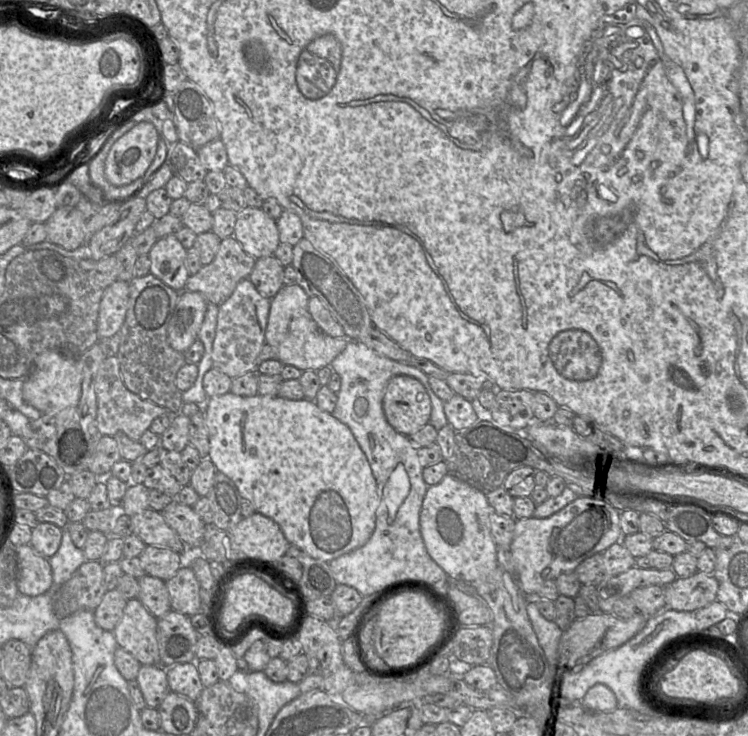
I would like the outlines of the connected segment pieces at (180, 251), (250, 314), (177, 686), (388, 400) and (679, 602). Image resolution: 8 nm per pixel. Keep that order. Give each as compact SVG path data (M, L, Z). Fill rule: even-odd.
M168 235L158 239L148 254L150 258L150 273L177 292L185 290L189 273L186 268L187 250L175 235Z
M249 278L241 280L232 295L218 307L216 334L213 342L213 367L232 379L257 371L258 356L266 343L266 328L271 299L264 297Z
M196 661L179 663L167 668L169 691L196 701L204 689Z
M397 375L385 387L383 410L388 423L397 432L408 436L429 423L431 401L418 379Z
M697 571L687 578L677 577L665 586L666 608L695 612L716 601L717 591L718 581L713 574Z

